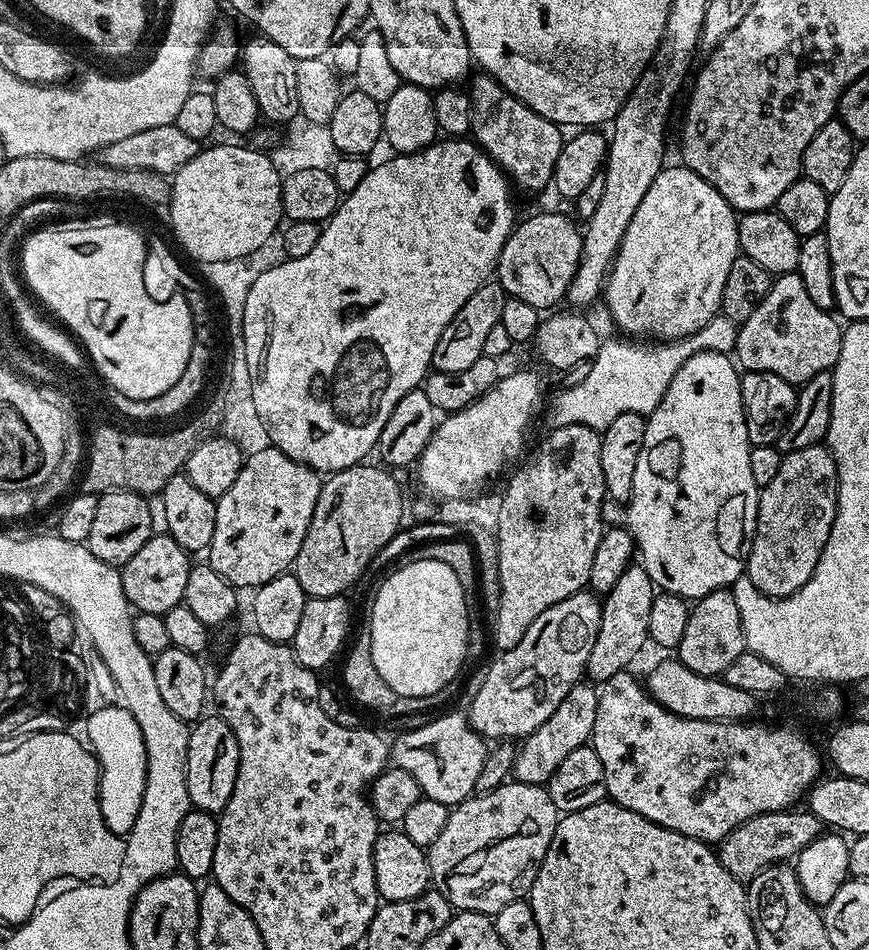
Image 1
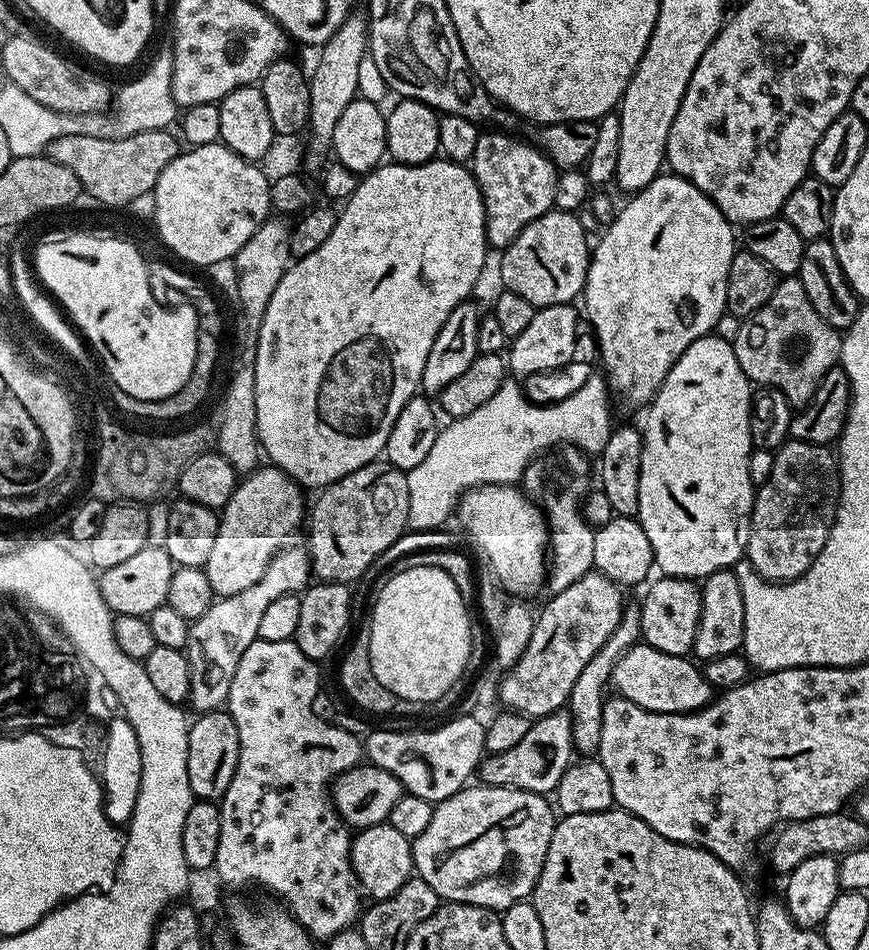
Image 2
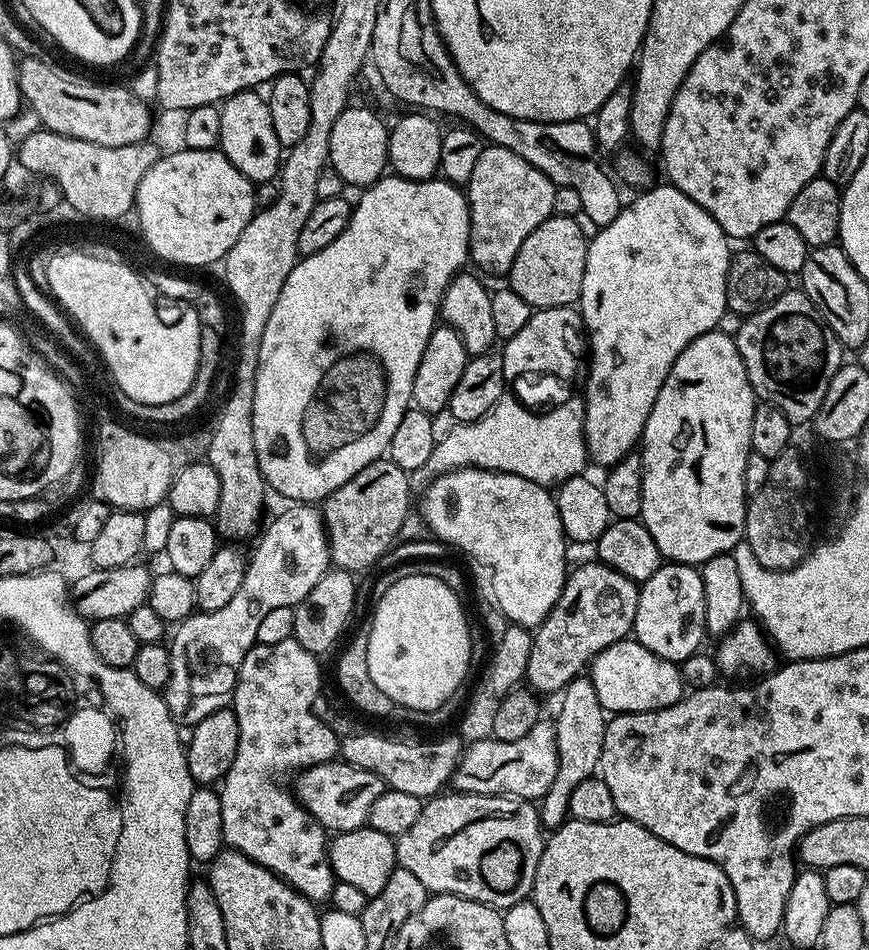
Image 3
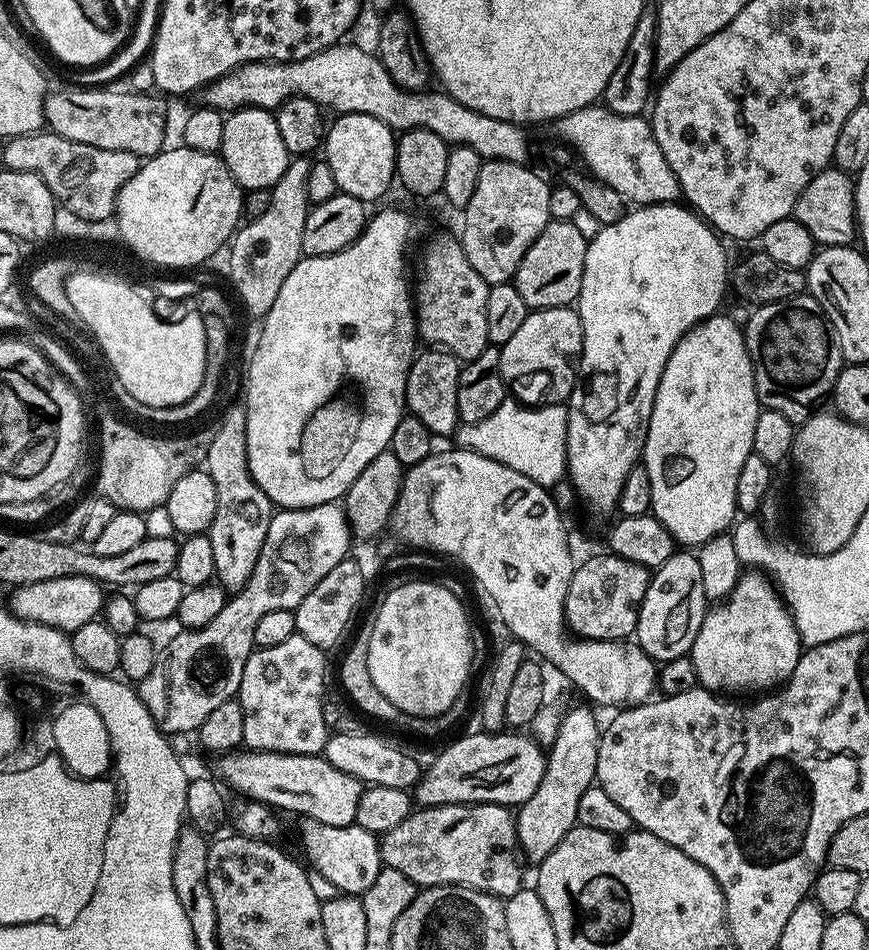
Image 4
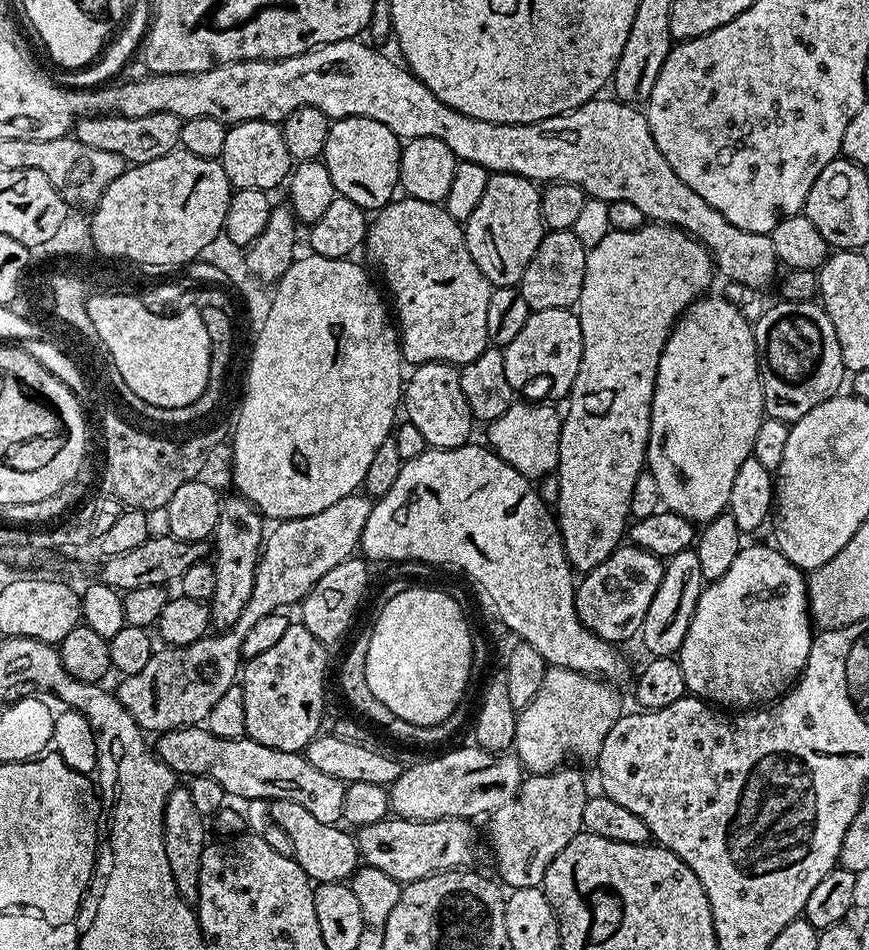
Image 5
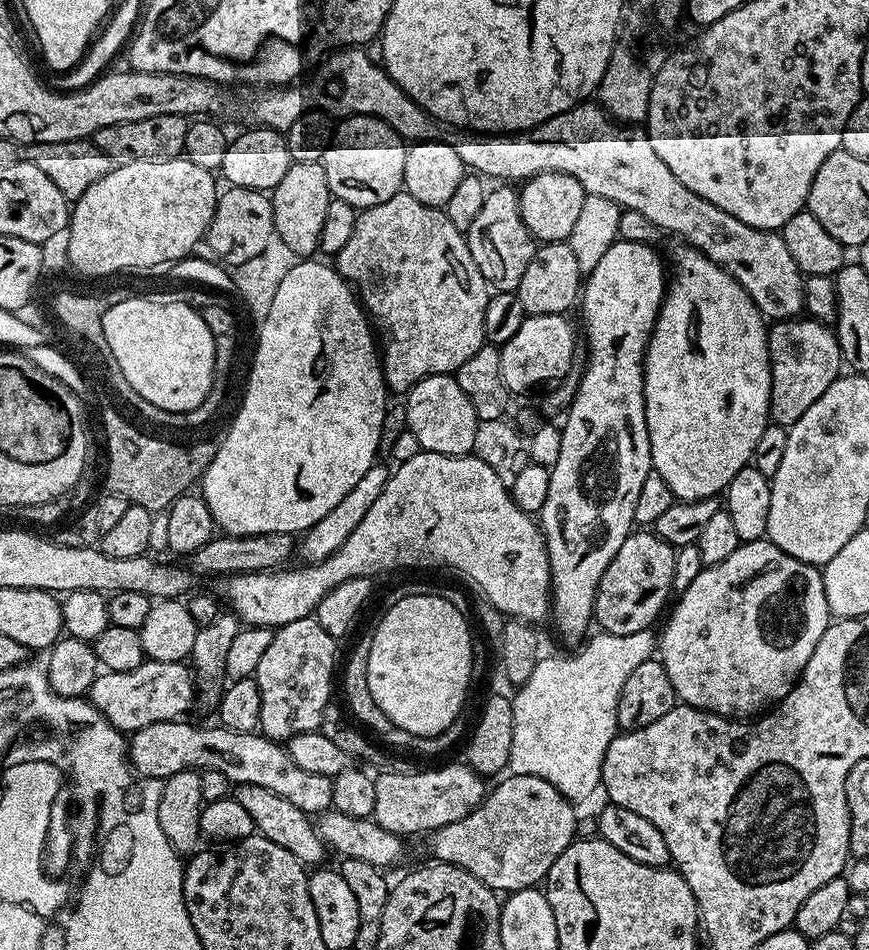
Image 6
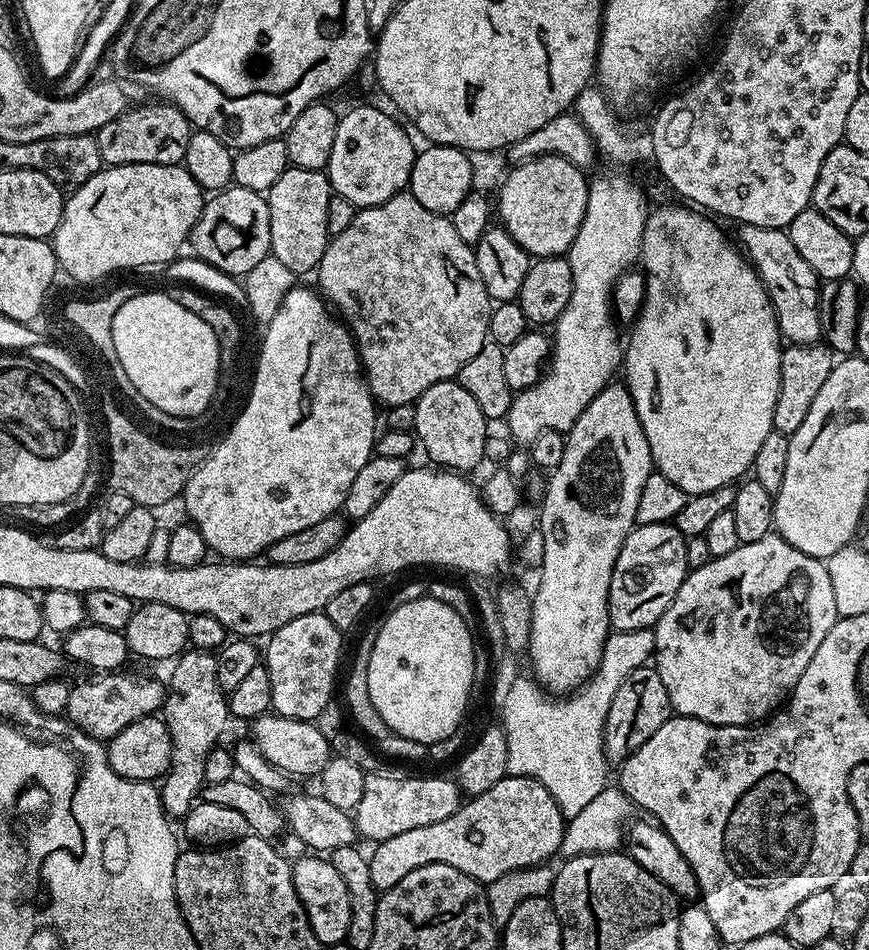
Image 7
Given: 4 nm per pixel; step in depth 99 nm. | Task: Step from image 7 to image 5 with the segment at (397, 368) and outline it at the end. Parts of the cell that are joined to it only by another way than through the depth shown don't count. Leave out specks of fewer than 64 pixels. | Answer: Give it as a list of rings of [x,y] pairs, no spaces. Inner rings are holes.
[[[413,196],[393,199],[391,204],[371,217],[362,252],[368,255],[367,263],[380,271],[379,279],[382,284],[384,279],[386,292],[388,287],[387,295],[398,325],[400,351],[407,363],[409,360],[409,365],[440,362],[463,366],[474,362],[482,350],[490,347],[486,334],[486,310],[490,310],[493,287],[482,270],[478,270],[474,258],[470,258],[461,221],[450,218],[448,211],[440,204],[422,202]]]

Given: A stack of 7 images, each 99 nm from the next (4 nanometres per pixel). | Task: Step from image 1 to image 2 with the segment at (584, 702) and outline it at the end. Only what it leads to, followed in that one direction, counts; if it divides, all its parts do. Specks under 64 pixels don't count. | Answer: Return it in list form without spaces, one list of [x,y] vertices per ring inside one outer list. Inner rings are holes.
[[[567,710],[551,712],[539,717],[529,726],[529,733],[522,742],[504,753],[485,755],[478,769],[483,783],[494,788],[521,788],[527,792],[541,794],[555,793],[562,774],[566,774],[568,765],[573,763],[572,713]]]

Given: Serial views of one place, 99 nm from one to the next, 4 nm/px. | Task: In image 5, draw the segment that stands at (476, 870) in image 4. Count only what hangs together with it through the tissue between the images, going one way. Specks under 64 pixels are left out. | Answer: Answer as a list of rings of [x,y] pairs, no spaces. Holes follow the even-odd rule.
[[[389,818],[355,829],[356,845],[364,864],[390,874],[401,885],[439,872],[464,870],[476,856],[476,832],[466,820],[402,820]]]

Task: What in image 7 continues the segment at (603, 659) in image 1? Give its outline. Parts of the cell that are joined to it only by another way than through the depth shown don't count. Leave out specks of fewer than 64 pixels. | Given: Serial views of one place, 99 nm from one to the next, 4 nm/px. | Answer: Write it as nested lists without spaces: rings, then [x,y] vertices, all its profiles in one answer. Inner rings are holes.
[[[507,775],[494,782],[486,794],[465,799],[450,818],[379,841],[368,856],[370,879],[381,894],[398,886],[418,866],[445,864],[487,886],[511,871],[551,861],[551,856],[560,852],[565,823],[558,802],[541,781]]]

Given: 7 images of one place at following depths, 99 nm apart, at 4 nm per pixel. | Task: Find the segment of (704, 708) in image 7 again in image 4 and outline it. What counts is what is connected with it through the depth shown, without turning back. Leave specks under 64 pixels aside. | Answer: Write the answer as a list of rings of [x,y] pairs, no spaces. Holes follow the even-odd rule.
[[[748,570],[740,577],[740,581],[734,586],[732,593],[724,600],[719,601],[715,606],[709,607],[704,614],[704,621],[698,630],[698,638],[694,638],[694,646],[690,653],[692,661],[694,662],[694,670],[696,671],[696,682],[699,687],[708,689],[713,694],[732,694],[728,692],[756,692],[752,694],[764,694],[769,690],[776,690],[783,685],[785,680],[790,678],[790,674],[794,674],[794,666],[798,666],[800,661],[800,653],[802,645],[800,642],[800,635],[794,626],[791,614],[788,613],[788,608],[784,604],[780,593],[776,591],[775,584],[759,570]]]

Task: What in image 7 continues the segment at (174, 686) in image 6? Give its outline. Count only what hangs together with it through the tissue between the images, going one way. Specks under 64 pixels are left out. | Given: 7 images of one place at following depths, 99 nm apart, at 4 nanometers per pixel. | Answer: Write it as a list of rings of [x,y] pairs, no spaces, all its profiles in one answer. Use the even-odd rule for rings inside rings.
[[[128,670],[97,675],[96,680],[71,685],[72,693],[66,713],[71,727],[79,728],[87,736],[107,742],[118,730],[126,730],[130,722],[138,722],[147,716],[155,716],[164,707],[166,688],[163,683],[148,676],[131,676]]]

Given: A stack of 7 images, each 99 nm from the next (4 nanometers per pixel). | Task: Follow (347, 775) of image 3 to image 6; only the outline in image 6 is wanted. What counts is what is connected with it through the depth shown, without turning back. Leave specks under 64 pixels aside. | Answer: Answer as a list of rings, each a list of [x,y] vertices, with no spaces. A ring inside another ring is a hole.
[[[181,718],[154,722],[154,726],[142,726],[142,730],[127,737],[128,762],[137,777],[148,776],[163,782],[179,772],[209,768],[226,774],[233,785],[266,786],[266,790],[282,794],[286,802],[294,802],[294,806],[309,814],[327,812],[332,808],[332,777],[302,770],[302,766],[290,758],[287,747],[277,741],[269,740],[259,731],[235,732],[219,726],[198,728],[186,721]]]

